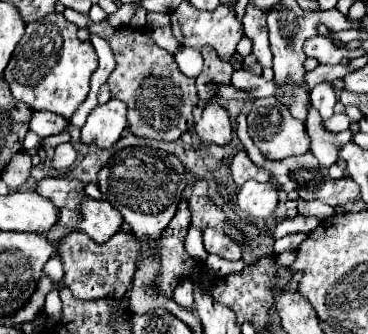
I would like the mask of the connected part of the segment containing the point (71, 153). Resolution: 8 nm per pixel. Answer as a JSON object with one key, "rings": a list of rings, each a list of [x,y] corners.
{"rings":[[[61,143],[55,147],[55,157],[53,157],[53,165],[55,169],[63,169],[63,167],[71,167],[75,161],[77,153],[73,149],[71,143]]]}

